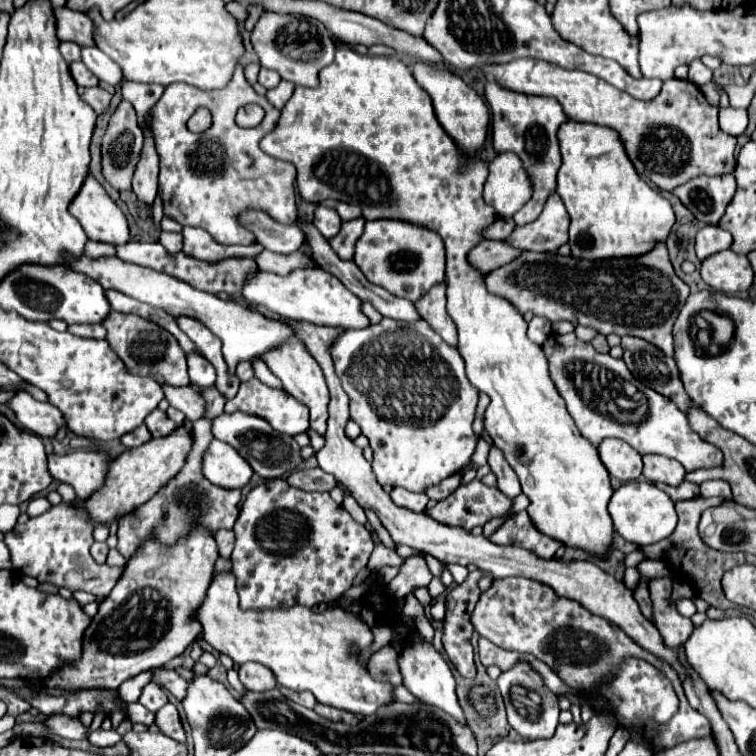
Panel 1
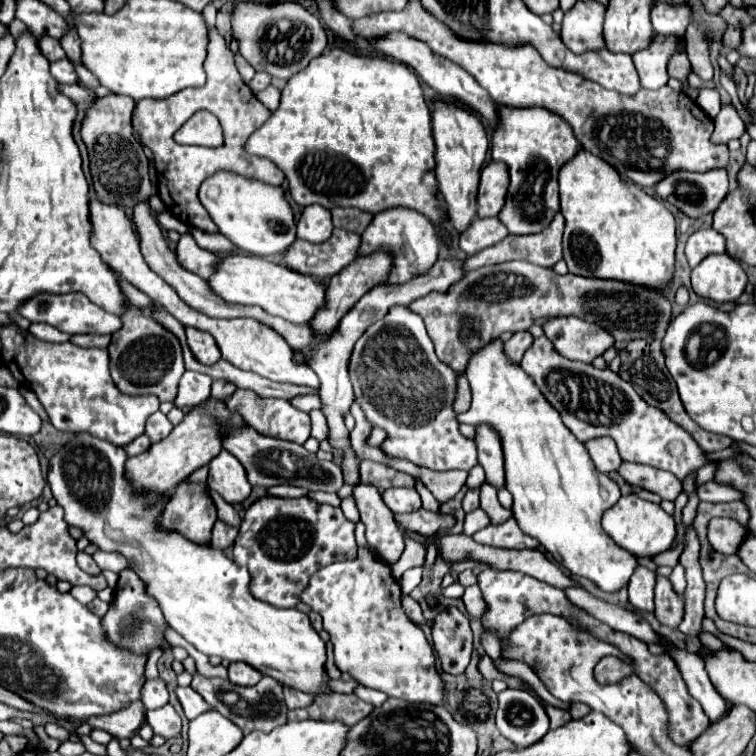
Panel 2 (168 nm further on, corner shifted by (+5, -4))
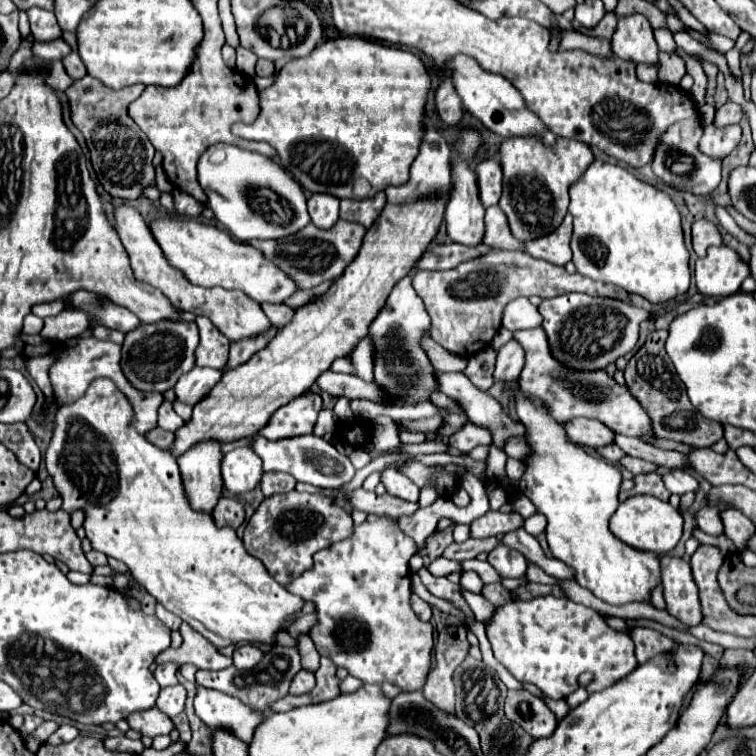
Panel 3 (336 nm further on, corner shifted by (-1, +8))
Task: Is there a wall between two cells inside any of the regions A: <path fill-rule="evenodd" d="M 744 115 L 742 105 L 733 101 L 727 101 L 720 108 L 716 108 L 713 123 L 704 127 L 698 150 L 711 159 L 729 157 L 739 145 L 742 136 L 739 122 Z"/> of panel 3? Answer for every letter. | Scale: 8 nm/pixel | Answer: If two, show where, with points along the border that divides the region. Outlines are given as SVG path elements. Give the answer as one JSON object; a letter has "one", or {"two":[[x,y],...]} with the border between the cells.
{"A":{"two":[[711,124],[716,127],[730,126],[734,123],[738,124]]}}

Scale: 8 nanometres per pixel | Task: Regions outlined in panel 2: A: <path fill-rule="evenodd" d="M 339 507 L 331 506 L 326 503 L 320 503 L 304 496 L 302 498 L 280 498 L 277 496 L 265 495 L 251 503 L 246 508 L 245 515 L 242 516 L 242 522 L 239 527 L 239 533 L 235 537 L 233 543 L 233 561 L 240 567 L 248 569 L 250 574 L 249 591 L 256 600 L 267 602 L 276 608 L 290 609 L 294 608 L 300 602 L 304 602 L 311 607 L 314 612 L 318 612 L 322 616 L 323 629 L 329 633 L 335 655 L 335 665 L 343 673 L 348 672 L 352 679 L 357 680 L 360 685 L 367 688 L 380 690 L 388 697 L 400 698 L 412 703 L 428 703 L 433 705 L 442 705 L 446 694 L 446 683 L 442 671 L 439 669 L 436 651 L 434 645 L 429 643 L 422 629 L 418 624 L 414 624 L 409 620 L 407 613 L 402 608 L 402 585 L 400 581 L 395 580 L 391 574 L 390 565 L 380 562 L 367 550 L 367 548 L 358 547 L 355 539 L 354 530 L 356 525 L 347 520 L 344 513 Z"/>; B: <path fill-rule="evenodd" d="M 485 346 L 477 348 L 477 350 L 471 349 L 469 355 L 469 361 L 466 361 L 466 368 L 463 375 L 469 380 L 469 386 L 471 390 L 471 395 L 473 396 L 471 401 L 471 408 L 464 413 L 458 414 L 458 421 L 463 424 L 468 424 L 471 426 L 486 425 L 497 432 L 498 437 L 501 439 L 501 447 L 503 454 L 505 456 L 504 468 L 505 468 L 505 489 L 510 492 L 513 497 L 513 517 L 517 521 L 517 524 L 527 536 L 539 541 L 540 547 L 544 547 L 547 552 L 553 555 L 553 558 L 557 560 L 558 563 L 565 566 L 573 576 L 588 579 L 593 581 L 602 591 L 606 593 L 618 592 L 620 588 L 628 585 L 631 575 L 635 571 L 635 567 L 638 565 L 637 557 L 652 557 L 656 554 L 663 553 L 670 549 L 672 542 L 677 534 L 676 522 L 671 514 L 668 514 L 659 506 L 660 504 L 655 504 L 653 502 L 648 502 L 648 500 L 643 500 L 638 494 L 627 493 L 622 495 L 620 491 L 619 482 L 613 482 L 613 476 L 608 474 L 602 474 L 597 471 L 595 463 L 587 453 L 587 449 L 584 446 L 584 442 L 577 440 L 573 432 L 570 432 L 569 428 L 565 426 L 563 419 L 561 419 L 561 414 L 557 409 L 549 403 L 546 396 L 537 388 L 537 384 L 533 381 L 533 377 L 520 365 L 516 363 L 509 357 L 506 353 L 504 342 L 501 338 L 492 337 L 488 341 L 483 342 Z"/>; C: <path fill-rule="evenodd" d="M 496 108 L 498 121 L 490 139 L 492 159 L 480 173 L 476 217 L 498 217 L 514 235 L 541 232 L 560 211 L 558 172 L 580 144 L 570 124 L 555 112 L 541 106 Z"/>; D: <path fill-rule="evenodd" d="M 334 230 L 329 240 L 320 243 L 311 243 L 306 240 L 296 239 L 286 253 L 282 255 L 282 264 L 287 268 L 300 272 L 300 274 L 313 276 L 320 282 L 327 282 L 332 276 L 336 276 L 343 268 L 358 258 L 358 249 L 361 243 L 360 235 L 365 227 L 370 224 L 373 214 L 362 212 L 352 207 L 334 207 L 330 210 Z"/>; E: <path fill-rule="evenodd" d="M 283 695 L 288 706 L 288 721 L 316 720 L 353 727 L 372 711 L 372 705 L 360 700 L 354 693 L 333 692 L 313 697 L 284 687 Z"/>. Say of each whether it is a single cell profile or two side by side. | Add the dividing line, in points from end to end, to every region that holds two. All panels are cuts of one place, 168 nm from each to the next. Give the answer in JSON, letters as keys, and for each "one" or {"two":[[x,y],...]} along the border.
{"A":{"two":[[358,547],[352,559],[319,567],[300,594],[302,600]]},"B":{"two":[[621,494],[601,516],[600,524],[608,535],[636,557]]},"C":{"two":[[492,159],[500,160],[506,165],[509,177],[504,205],[498,216]]},"D":{"two":[[334,227],[343,227],[359,235]]},"E":{"two":[[314,697],[306,707],[288,709]]}}

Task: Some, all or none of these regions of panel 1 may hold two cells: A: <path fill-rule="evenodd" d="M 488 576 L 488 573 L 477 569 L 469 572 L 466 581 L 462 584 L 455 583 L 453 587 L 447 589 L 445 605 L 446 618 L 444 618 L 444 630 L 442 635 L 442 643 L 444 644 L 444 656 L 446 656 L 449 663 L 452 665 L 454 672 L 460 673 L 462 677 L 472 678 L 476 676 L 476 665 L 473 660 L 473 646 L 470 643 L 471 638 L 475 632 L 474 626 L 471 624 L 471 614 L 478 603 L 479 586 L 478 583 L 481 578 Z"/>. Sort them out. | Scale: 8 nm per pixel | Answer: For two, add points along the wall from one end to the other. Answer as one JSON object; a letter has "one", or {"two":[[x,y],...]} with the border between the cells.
{"A":"one"}

